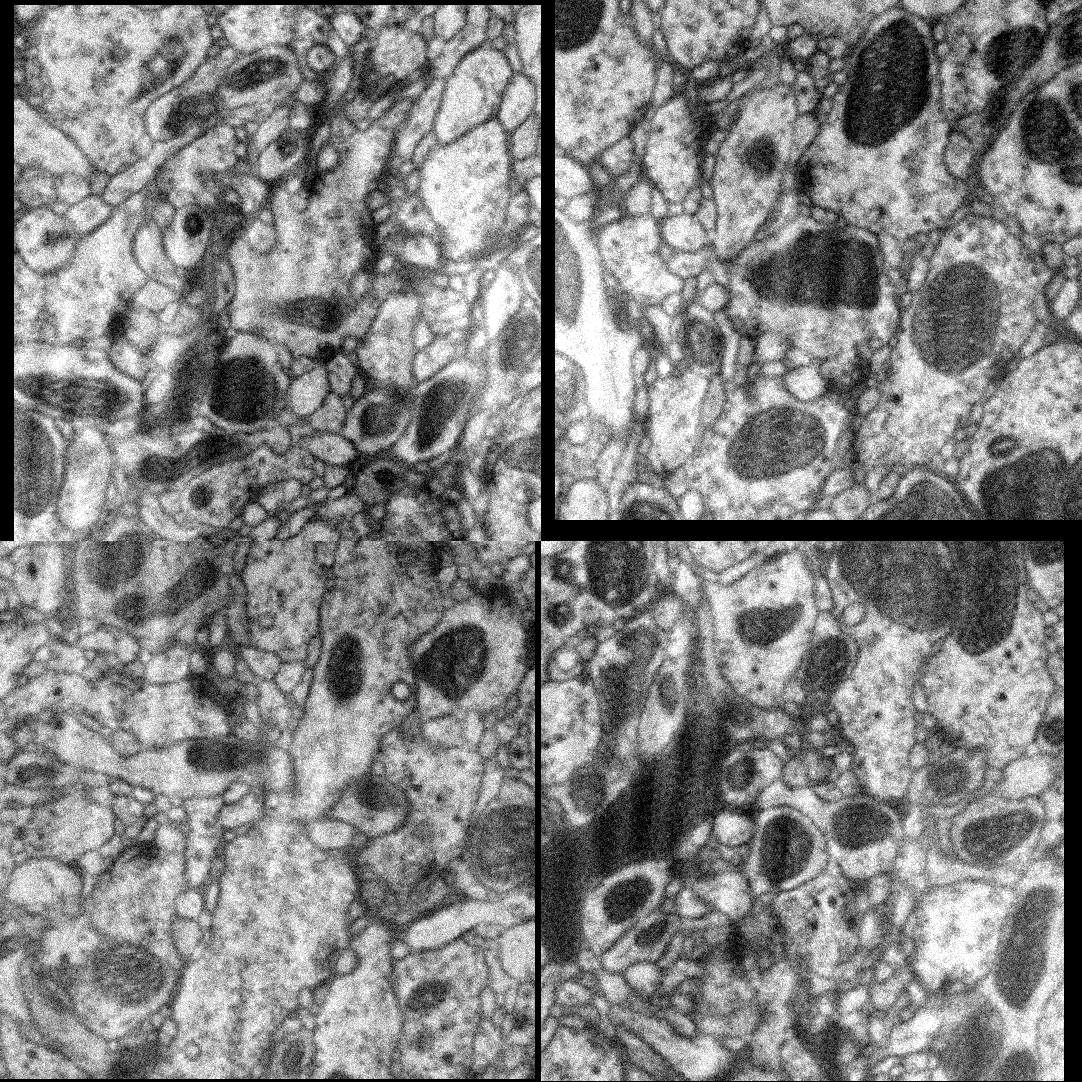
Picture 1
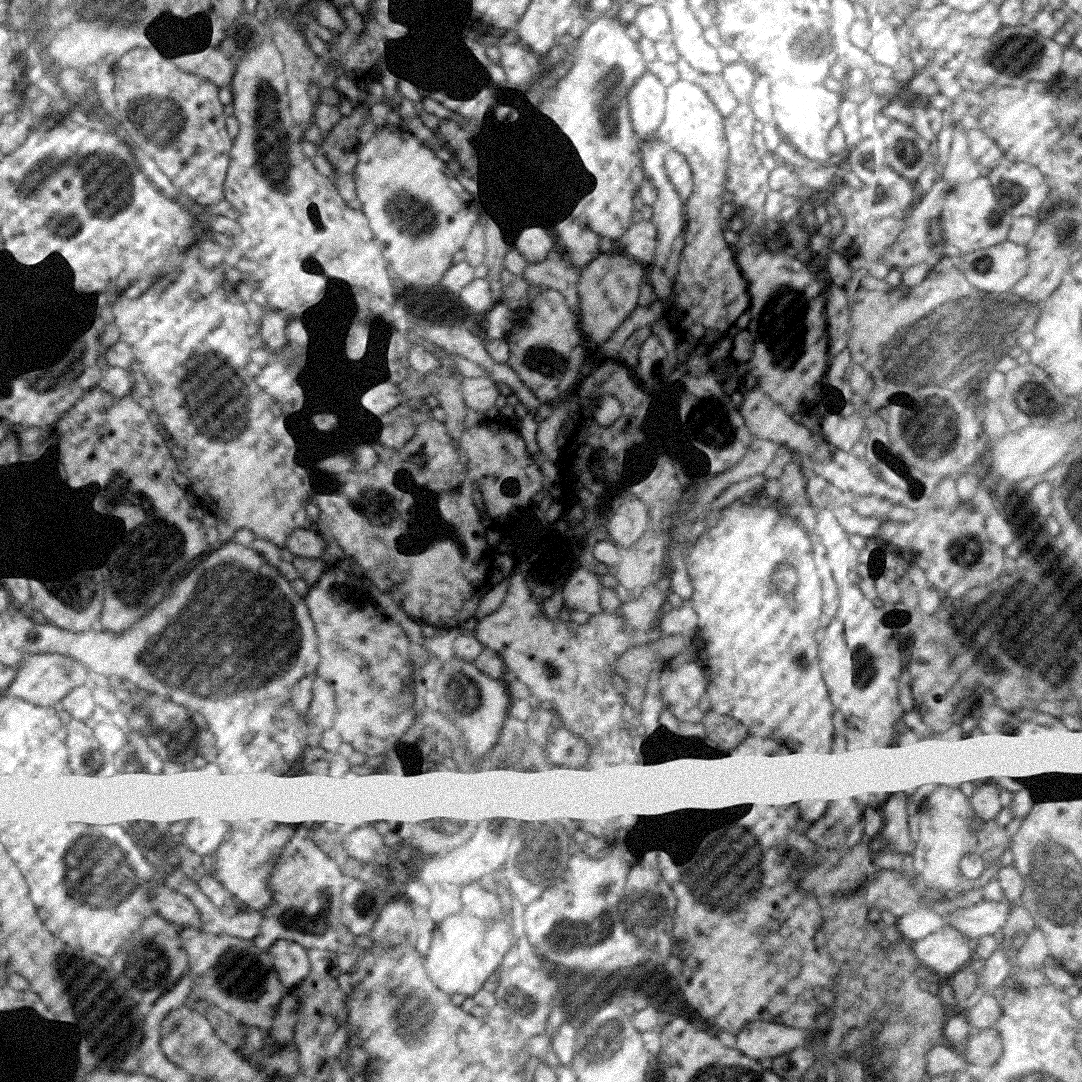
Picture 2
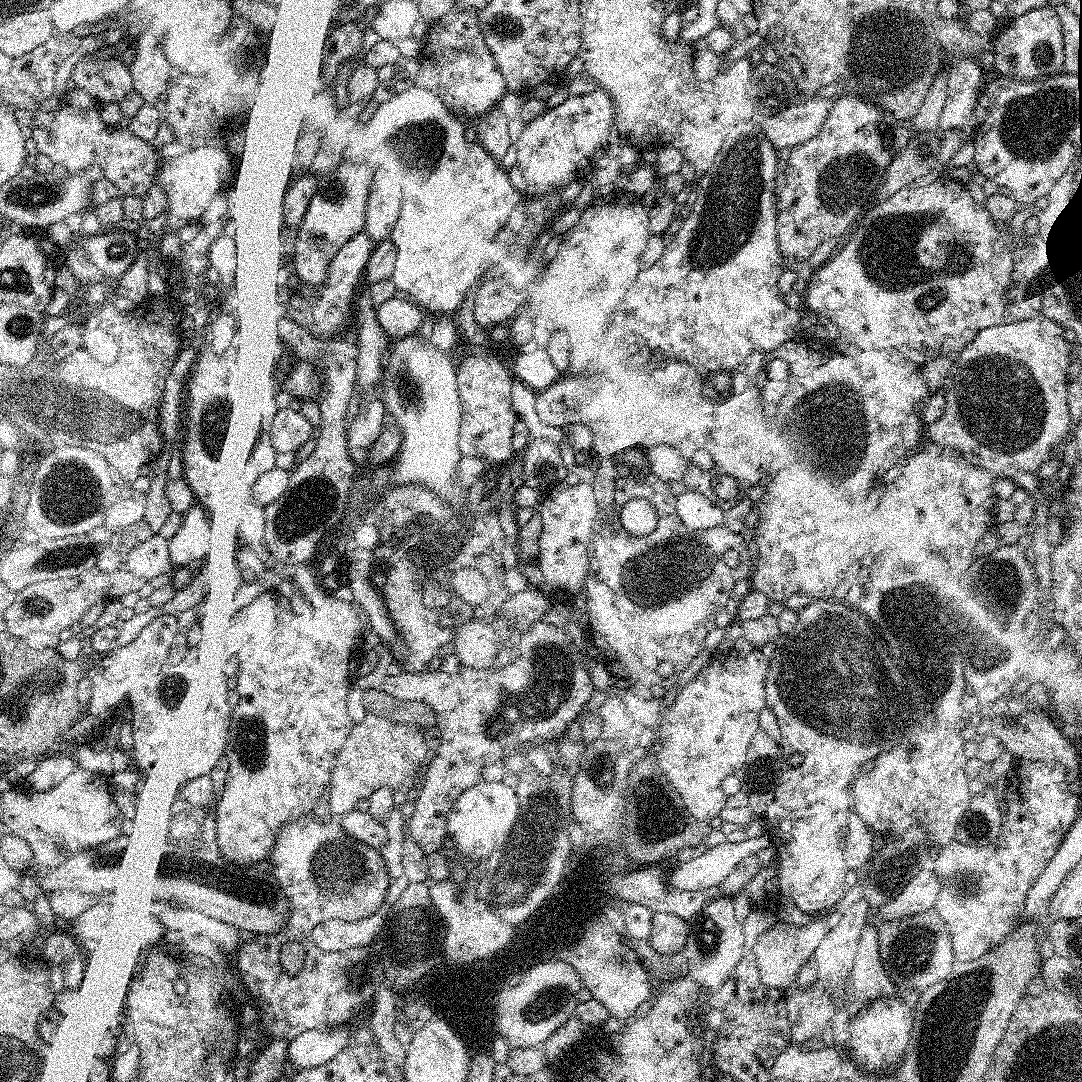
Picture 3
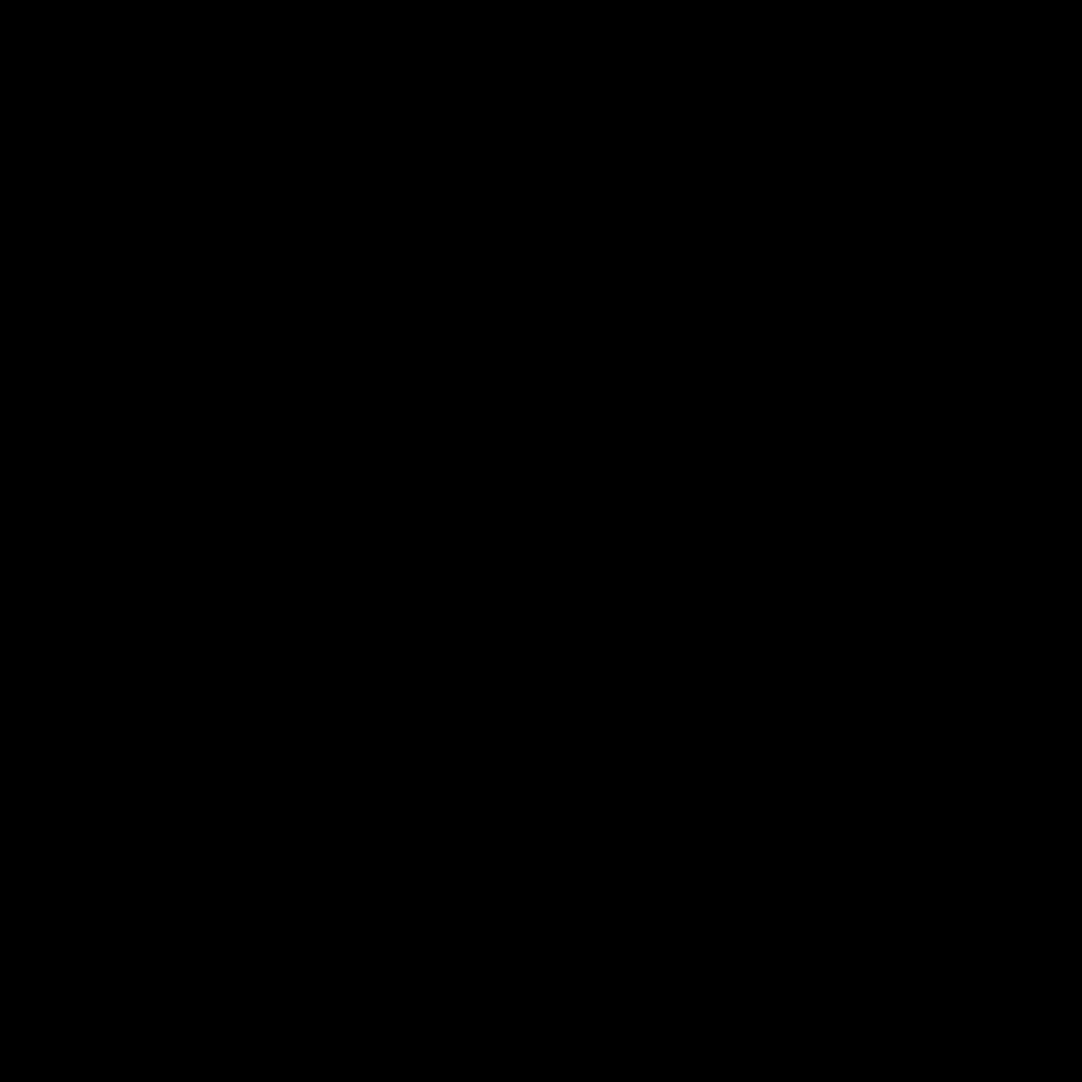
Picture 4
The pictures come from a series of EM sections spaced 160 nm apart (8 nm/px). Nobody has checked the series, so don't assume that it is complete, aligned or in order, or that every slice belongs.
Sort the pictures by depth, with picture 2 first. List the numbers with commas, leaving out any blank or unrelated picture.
2, 3, 1

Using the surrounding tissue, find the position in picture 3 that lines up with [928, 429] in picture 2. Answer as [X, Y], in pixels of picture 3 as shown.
[76, 494]

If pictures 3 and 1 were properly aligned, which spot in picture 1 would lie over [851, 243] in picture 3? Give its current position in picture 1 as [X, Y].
[1018, 117]

